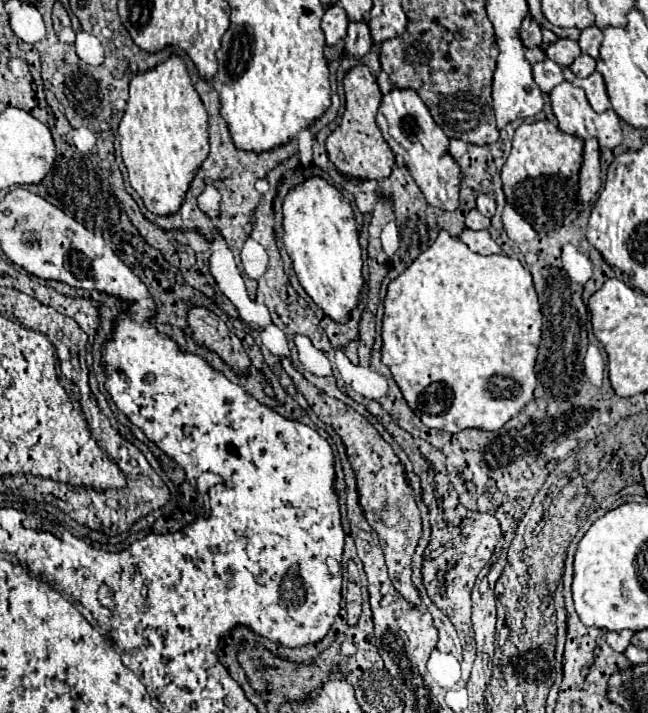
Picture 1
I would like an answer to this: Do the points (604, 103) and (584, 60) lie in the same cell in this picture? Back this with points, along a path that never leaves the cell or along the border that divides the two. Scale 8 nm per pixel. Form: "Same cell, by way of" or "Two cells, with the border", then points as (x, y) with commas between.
Two cells, with the border (569, 66), (572, 73), (579, 78), (588, 77), (588, 75), (596, 71)

